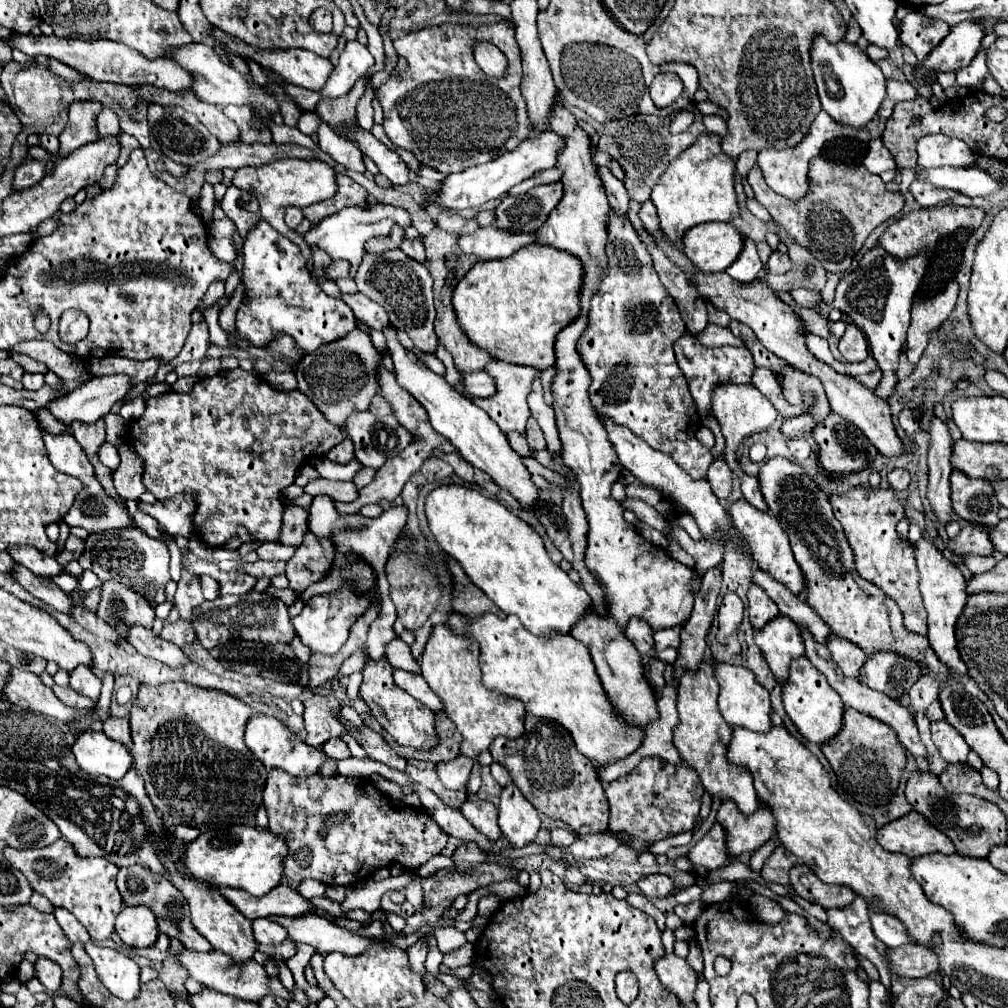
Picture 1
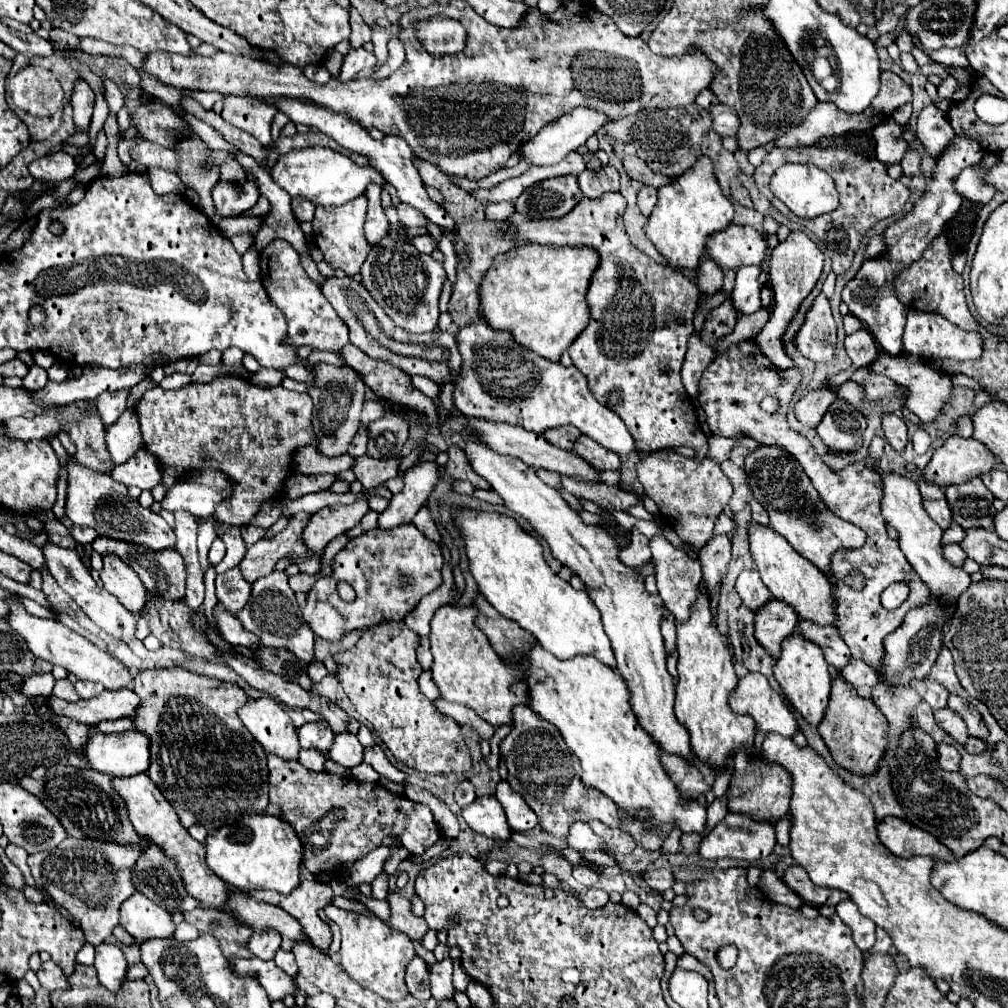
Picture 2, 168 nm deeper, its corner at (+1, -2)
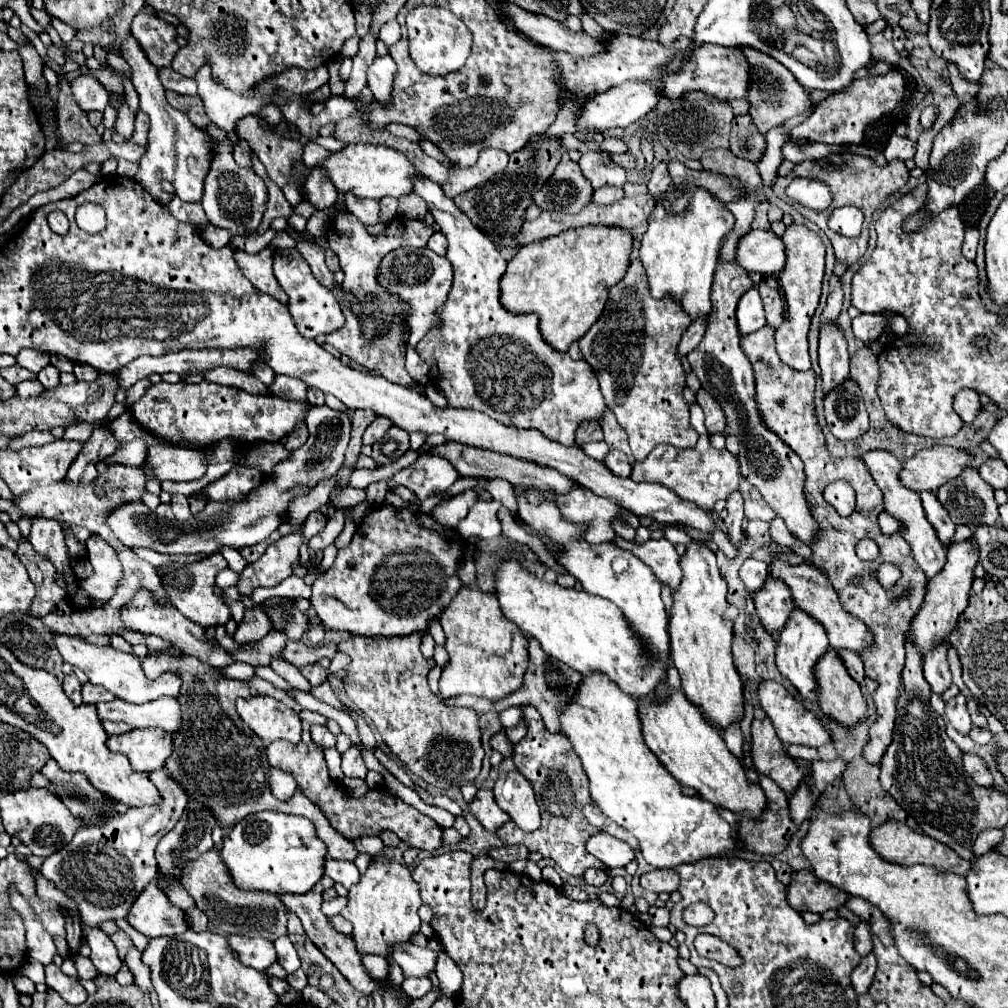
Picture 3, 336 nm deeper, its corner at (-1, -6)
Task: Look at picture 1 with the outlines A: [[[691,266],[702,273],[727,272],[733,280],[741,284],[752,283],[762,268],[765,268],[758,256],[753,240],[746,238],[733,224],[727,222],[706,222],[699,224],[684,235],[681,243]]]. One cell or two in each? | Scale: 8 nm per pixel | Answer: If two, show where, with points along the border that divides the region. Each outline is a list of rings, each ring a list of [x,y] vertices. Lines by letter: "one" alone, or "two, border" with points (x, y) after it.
A: two, border (746, 238), (739, 255), (723, 270)

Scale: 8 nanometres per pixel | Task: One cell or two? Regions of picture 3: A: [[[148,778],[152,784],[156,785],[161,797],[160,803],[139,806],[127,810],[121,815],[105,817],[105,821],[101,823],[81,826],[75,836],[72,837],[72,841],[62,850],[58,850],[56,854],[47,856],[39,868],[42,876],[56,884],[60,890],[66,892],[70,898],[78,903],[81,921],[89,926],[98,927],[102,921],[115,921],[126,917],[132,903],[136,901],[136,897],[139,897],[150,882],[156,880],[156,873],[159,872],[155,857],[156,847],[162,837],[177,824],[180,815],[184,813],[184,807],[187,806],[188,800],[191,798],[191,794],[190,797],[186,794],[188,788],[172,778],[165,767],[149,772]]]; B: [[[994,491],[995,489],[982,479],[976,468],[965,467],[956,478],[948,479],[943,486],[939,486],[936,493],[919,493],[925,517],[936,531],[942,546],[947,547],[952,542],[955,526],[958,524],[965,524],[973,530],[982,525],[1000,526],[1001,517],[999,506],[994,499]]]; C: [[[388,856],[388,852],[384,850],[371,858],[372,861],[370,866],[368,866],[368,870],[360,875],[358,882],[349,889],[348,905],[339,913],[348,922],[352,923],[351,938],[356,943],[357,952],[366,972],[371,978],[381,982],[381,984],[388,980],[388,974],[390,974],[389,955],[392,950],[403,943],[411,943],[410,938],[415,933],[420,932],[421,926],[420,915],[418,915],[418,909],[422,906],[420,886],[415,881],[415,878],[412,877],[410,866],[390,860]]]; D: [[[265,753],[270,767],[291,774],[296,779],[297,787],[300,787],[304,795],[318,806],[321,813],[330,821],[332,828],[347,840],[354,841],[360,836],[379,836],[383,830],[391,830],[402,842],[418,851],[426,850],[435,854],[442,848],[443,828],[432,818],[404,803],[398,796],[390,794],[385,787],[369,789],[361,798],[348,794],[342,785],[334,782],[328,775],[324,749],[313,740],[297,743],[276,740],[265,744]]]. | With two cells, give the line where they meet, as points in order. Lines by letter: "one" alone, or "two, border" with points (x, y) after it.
A: one
B: two, border (935, 493), (937, 501), (947, 511), (949, 517), (956, 525)
C: two, border (359, 954), (378, 954), (388, 959)
D: one

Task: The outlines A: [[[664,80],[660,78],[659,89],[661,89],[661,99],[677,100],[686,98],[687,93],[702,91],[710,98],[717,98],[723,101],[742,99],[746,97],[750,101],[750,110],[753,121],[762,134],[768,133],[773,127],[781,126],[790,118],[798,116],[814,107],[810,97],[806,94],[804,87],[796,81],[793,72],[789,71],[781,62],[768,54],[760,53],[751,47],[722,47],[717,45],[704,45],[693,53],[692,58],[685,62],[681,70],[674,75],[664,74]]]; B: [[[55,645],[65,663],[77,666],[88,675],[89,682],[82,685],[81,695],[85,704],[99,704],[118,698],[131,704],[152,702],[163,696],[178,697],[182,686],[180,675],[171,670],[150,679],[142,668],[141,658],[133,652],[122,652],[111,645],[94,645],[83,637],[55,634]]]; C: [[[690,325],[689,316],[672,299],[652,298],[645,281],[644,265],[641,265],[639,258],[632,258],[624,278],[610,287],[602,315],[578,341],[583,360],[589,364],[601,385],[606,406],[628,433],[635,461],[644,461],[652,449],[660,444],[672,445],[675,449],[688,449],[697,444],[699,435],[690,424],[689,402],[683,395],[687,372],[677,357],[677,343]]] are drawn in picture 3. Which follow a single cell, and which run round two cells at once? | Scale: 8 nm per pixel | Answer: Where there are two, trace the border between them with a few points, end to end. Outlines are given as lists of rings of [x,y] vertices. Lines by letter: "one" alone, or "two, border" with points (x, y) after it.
A: two, border (740, 49), (750, 65), (750, 84), (745, 93), (746, 96)
B: two, border (89, 682), (102, 685), (115, 697)
C: one

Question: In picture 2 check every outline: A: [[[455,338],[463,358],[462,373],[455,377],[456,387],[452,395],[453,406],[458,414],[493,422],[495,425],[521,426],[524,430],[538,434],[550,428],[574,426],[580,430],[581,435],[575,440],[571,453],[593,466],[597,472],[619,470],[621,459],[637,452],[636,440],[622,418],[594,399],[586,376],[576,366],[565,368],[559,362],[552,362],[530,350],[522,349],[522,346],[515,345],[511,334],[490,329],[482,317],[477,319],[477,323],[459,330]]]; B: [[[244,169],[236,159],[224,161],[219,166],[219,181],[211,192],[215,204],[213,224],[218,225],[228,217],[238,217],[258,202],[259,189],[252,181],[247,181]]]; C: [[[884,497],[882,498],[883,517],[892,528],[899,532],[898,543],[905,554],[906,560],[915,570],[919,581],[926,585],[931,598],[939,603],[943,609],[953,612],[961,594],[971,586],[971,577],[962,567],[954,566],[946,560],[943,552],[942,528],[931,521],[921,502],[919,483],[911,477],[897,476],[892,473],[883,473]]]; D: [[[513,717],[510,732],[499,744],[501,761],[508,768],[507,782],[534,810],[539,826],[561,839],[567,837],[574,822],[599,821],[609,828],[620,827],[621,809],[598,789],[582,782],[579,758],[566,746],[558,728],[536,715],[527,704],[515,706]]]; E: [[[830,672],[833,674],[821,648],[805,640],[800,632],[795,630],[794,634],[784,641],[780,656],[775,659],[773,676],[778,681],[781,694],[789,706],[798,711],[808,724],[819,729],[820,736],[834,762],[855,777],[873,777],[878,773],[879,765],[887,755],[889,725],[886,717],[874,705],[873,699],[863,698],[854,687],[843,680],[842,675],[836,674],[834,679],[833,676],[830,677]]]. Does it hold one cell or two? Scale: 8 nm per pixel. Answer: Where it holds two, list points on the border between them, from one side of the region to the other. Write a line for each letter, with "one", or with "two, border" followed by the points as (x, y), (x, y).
A: two, border (581, 434), (583, 433), (598, 441), (620, 459)
B: two, border (219, 181), (234, 182), (239, 185), (246, 181)
C: one
D: one
E: two, border (834, 679), (831, 682), (825, 713), (818, 727)

